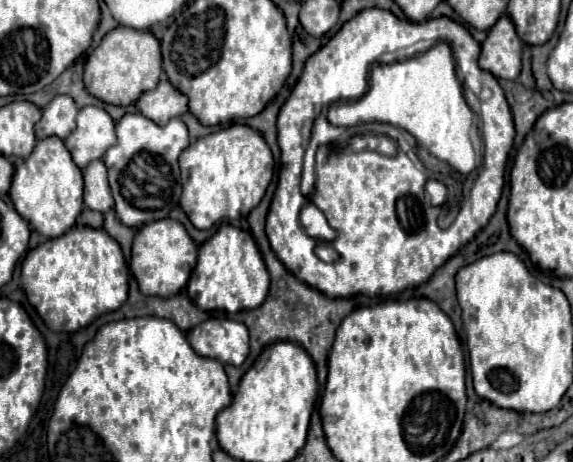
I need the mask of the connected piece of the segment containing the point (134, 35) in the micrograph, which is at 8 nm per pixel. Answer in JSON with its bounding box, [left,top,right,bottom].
[84,25,162,105]

